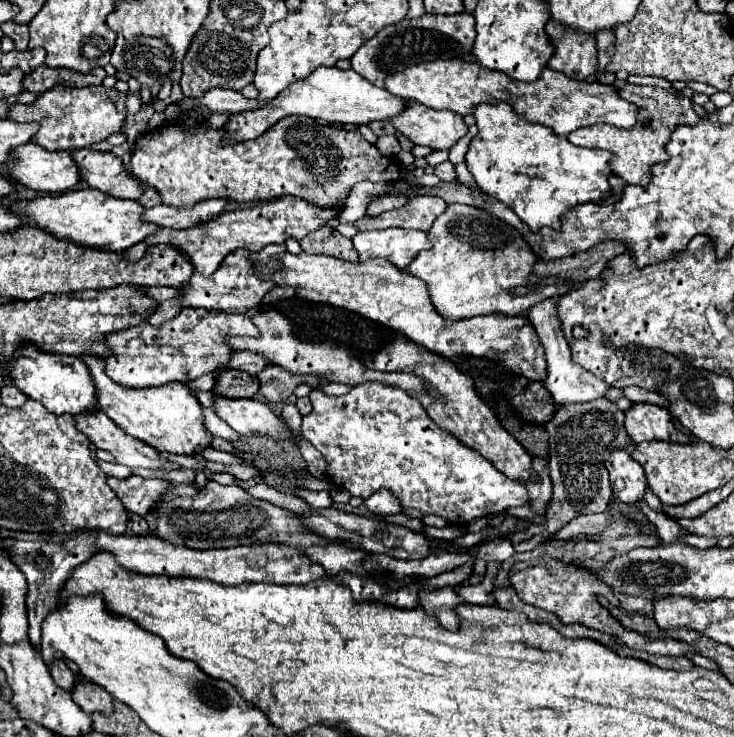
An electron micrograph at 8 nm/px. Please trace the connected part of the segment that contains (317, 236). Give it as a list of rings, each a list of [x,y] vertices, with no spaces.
[[[324,226],[322,230],[316,230],[314,234],[308,234],[300,242],[302,250],[306,254],[328,254],[334,258],[342,258],[348,262],[356,262],[356,250],[352,246],[352,240],[344,238],[338,230]]]

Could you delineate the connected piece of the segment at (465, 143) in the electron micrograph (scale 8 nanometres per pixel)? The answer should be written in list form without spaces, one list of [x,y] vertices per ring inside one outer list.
[[[476,124],[468,128],[468,134],[462,137],[449,151],[449,160],[452,164],[456,165],[465,161],[465,155],[468,151],[470,142],[478,133]]]

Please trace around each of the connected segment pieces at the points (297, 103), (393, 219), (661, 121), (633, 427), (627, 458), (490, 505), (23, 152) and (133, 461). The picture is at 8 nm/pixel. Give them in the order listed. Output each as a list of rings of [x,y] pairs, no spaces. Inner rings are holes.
[[[320,66],[306,80],[298,80],[298,82],[290,84],[286,90],[282,90],[282,94],[278,94],[278,98],[274,98],[266,106],[252,110],[252,112],[234,114],[226,126],[226,142],[258,138],[270,126],[274,126],[280,118],[292,116],[292,114],[322,118],[330,124],[370,124],[374,120],[390,120],[390,118],[398,116],[404,108],[406,108],[404,98],[390,94],[386,88],[378,88],[378,86],[366,82],[352,68],[340,70],[336,66],[334,68]]]
[[[412,198],[406,206],[398,210],[384,212],[376,218],[362,218],[358,220],[360,230],[374,230],[374,228],[414,228],[428,232],[432,222],[446,210],[446,202],[442,198]]]
[[[624,84],[618,94],[626,100],[638,106],[638,118],[632,128],[614,128],[610,124],[594,124],[586,128],[578,128],[568,134],[568,140],[580,147],[596,148],[610,151],[614,154],[610,166],[616,176],[626,180],[628,184],[638,184],[646,186],[650,182],[650,168],[658,162],[668,160],[666,154],[666,142],[672,134],[672,130],[680,124],[694,124],[698,120],[698,114],[692,110],[690,98],[686,98],[682,92],[670,88],[656,88],[656,86],[634,86],[634,84]],[[610,138],[610,142],[606,140]]]
[[[638,402],[632,404],[624,412],[624,416],[626,434],[634,444],[640,444],[644,440],[666,440],[686,444],[690,440],[682,430],[676,428],[670,412],[662,406]]]
[[[614,450],[606,460],[606,468],[610,472],[612,492],[620,498],[620,502],[636,504],[642,500],[648,482],[642,466],[630,456],[628,450]]]
[[[364,382],[354,386],[346,396],[326,396],[322,390],[312,390],[310,402],[314,410],[302,420],[302,436],[326,458],[328,480],[348,490],[352,496],[368,498],[380,488],[386,488],[400,498],[402,506],[418,508],[424,514],[438,514],[456,526],[466,526],[474,518],[494,516],[508,508],[524,506],[530,500],[522,482],[506,478],[480,452],[464,446],[450,432],[440,430],[422,404],[396,386]]]
[[[30,142],[24,146],[18,146],[12,150],[12,160],[8,162],[10,174],[14,180],[18,180],[20,184],[32,188],[32,190],[40,190],[40,192],[48,192],[48,194],[58,194],[58,192],[68,192],[76,186],[76,182],[80,180],[80,170],[76,166],[76,162],[72,160],[72,154],[66,150],[58,150],[58,152],[50,152],[44,150],[42,146]]]
[[[98,410],[96,414],[78,414],[76,426],[96,444],[96,448],[104,448],[112,452],[116,462],[128,468],[136,468],[136,466],[150,470],[160,468],[160,458],[156,450],[150,444],[128,436],[104,412]]]

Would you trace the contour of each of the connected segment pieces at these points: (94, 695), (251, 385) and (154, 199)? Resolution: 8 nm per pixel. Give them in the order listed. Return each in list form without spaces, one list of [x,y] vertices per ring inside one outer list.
[[[78,682],[74,688],[72,700],[86,712],[94,714],[100,712],[104,716],[110,716],[114,712],[114,698],[98,684],[94,682]]]
[[[222,370],[216,376],[216,386],[212,392],[222,394],[226,398],[254,398],[260,382],[256,376],[246,374],[242,370]]]
[[[144,186],[144,194],[138,198],[140,204],[144,204],[144,208],[152,208],[156,204],[160,204],[160,194],[156,194],[156,190],[152,190],[150,186]]]

